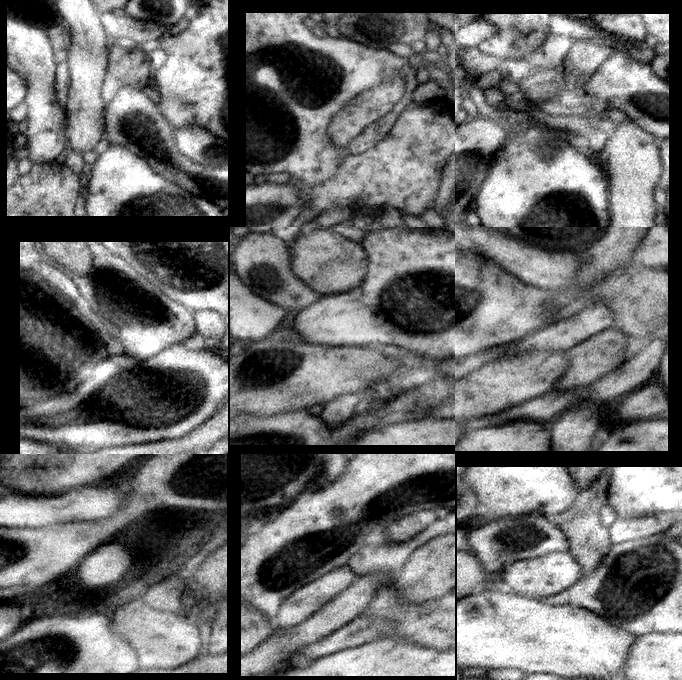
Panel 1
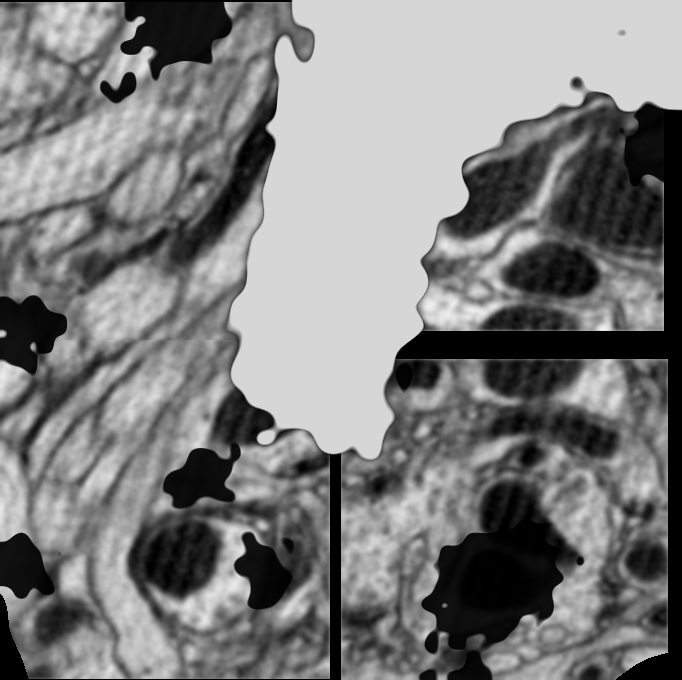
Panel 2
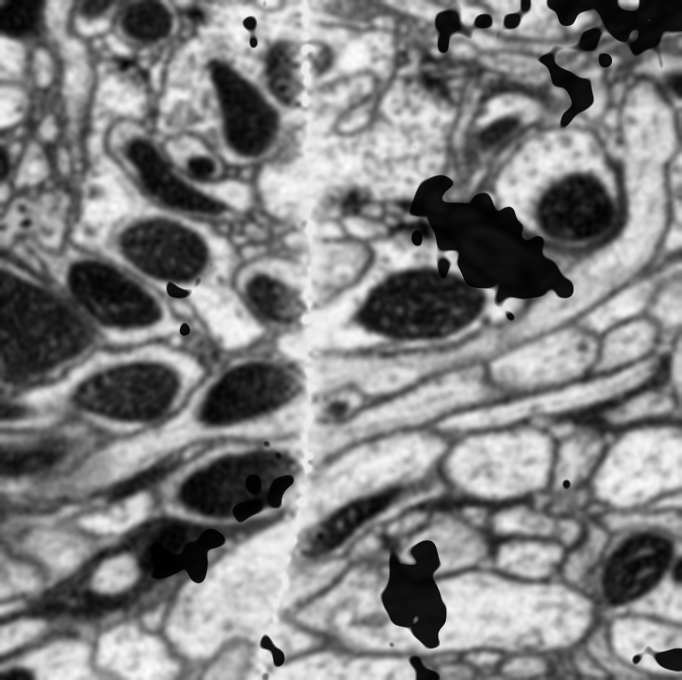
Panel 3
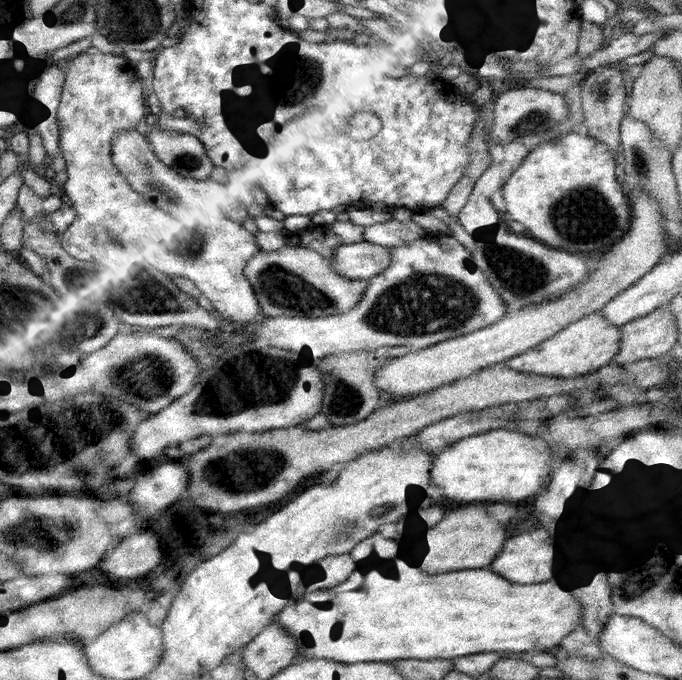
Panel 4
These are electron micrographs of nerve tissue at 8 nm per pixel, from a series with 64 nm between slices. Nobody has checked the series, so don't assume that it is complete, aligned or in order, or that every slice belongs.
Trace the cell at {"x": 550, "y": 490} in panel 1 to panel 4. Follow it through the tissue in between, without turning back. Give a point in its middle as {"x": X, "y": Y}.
{"x": 496, "y": 465}

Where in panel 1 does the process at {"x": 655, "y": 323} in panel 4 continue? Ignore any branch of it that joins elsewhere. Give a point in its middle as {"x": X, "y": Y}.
{"x": 591, "y": 359}

